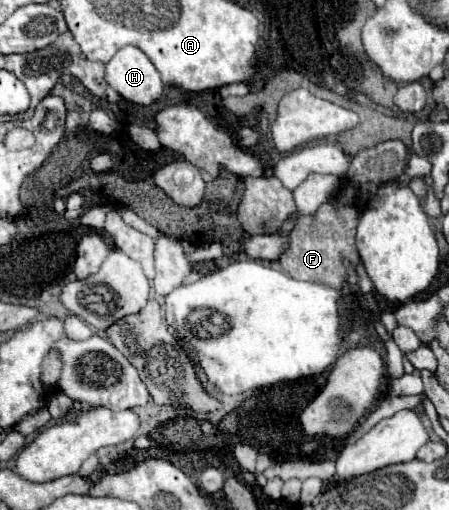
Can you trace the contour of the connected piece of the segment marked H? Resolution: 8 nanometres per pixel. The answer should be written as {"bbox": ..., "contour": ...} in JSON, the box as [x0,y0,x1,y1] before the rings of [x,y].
{"bbox":[107,46,163,106],"contour":[[[125,46],[107,62],[107,84],[125,100],[147,106],[163,94],[163,84],[153,62],[137,48]]]}

